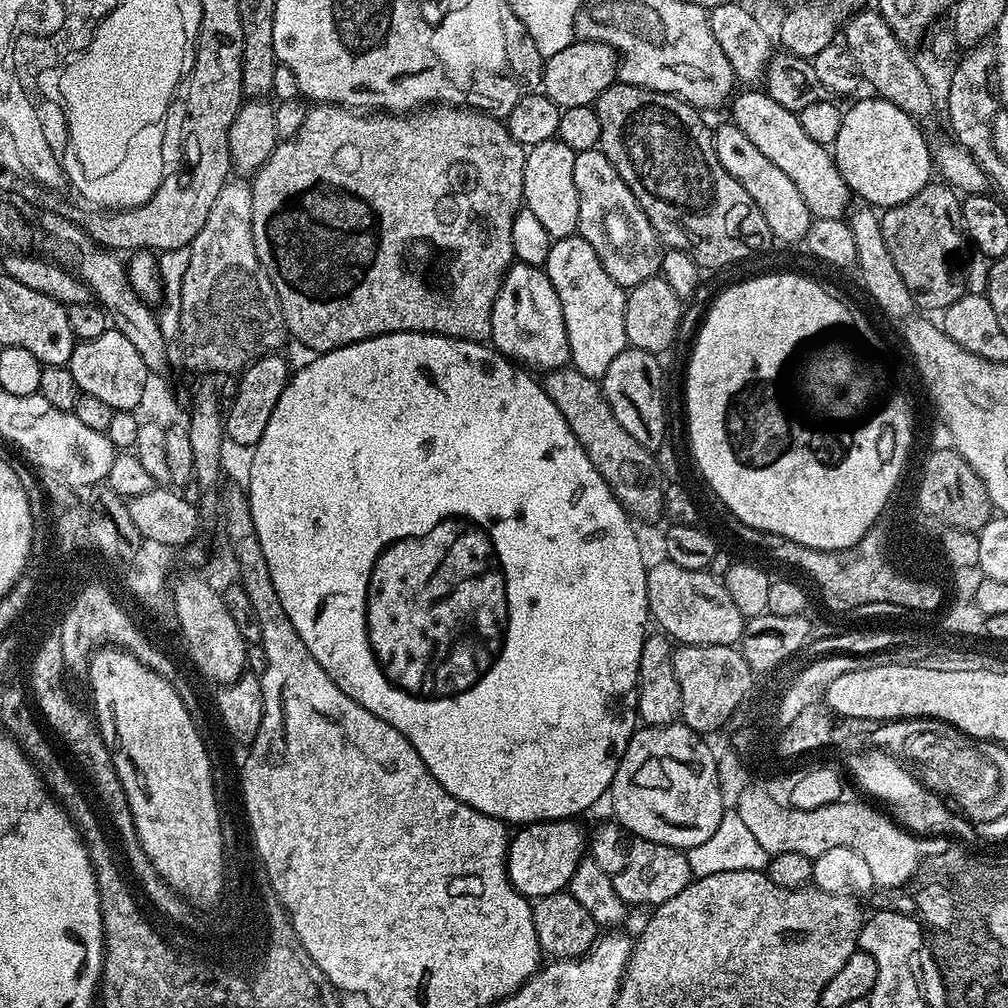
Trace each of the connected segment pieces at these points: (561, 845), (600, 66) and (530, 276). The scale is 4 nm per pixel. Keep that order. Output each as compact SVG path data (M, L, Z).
M572 818L539 820L536 824L526 824L515 829L514 835L508 841L508 877L522 895L535 898L567 889L574 870L586 856L586 832L584 836L583 830L576 823Z
M573 39L566 50L558 50L558 54L543 61L542 91L562 110L570 106L595 105L598 97L617 80L618 53L609 44L597 40Z
M516 262L508 269L500 281L498 298L494 298L490 344L497 352L532 370L563 368L569 363L562 302L558 302L558 294L543 267Z

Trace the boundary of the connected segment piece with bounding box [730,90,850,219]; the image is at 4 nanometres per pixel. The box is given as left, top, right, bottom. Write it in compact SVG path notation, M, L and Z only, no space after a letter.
M737 91L730 100L731 123L736 124L738 130L742 130L742 134L746 134L746 138L750 138L750 142L754 142L754 146L758 146L758 150L762 150L762 154L766 154L770 162L774 162L774 166L779 166L789 176L790 182L794 182L794 186L798 186L798 194L806 198L806 206L813 217L843 217L850 208L850 193L848 183L842 178L833 153L825 145L812 141L806 130L802 130L799 115L786 110L786 106L778 106L778 102L774 102L774 98L770 98L767 91L740 91Z

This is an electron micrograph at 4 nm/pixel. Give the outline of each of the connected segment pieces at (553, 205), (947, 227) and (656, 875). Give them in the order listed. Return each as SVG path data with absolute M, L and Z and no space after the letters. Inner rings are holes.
M553 138L546 142L538 142L534 147L527 149L524 158L523 207L529 208L534 214L534 218L538 218L538 222L542 222L546 234L550 234L553 240L561 240L573 235L580 226L578 222L578 186L574 186L575 157L576 152L570 150L570 146L566 146L566 142Z
M929 182L925 188L918 190L914 198L902 202L893 208L883 209L880 225L882 238L886 238L886 250L890 250L890 258L894 258L894 266L898 266L898 274L902 274L902 282L910 290L913 301L924 308L948 308L958 298L965 295L964 278L961 265L956 265L956 255L960 247L966 244L966 233L960 219L962 200L955 188L943 182Z
M619 822L611 823L602 825L593 836L591 833L590 859L598 862L598 866L602 866L602 870L606 870L606 874L612 879L614 890L618 890L618 898L622 898L625 905L649 904L649 906L655 906L674 898L674 894L678 894L685 886L692 883L694 875L690 862L687 861L686 855L681 849L650 842L646 838L635 836L629 828Z

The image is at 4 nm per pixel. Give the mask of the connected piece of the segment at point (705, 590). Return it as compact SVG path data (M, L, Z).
M661 560L658 564L652 564L649 567L647 574L647 602L648 610L651 619L661 627L659 628L669 639L672 639L675 643L688 644L688 645L735 645L739 643L741 636L743 636L744 625L746 623L746 618L738 610L734 602L731 601L730 594L727 593L723 581L716 576L713 576L709 571L690 571L684 570L682 566L678 566L677 563L670 563L667 560Z

